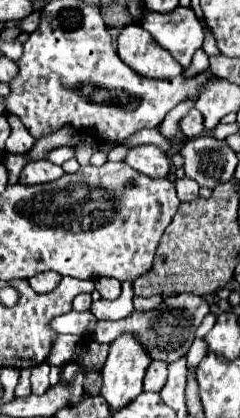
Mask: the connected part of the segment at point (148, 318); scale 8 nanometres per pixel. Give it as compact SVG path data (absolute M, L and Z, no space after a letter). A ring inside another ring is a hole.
M172 294L172 296L166 296L154 310L146 310L146 312L134 310L130 316L116 320L116 322L98 320L94 332L90 332L84 342L112 344L120 334L130 332L138 338L138 342L144 346L146 354L152 360L160 360L160 362L170 364L170 362L188 354L188 350L196 338L196 330L208 312L210 312L208 302L198 294Z

